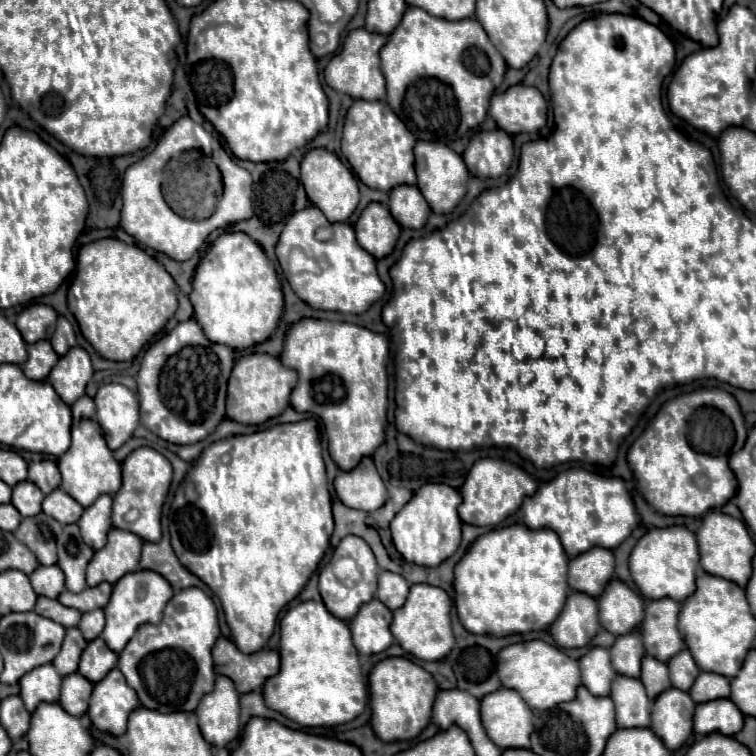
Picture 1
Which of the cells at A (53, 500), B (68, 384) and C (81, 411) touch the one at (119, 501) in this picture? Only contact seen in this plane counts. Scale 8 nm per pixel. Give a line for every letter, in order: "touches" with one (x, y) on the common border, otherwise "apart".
A: apart
B: apart
C: apart

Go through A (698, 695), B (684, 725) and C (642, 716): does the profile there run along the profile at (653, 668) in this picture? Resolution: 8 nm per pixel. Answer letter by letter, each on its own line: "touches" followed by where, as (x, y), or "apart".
A: apart
B: touches (660, 693)
C: touches (645, 689)

